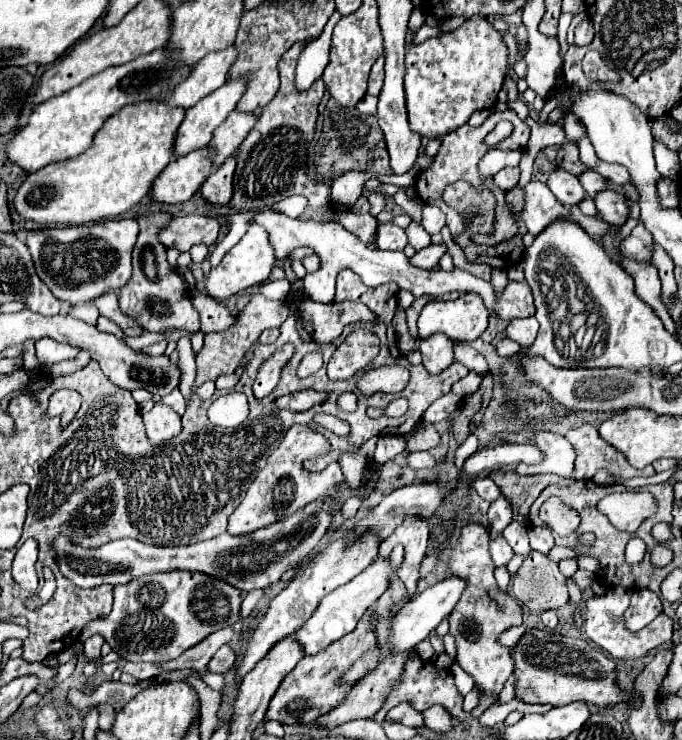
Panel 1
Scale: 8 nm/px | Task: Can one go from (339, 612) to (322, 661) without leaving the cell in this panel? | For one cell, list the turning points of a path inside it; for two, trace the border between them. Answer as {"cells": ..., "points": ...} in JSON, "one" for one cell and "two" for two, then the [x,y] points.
{"cells":"two","points":[[304,655],[315,655],[317,652],[323,651],[323,648],[326,648],[329,644],[335,643],[354,630]]}

